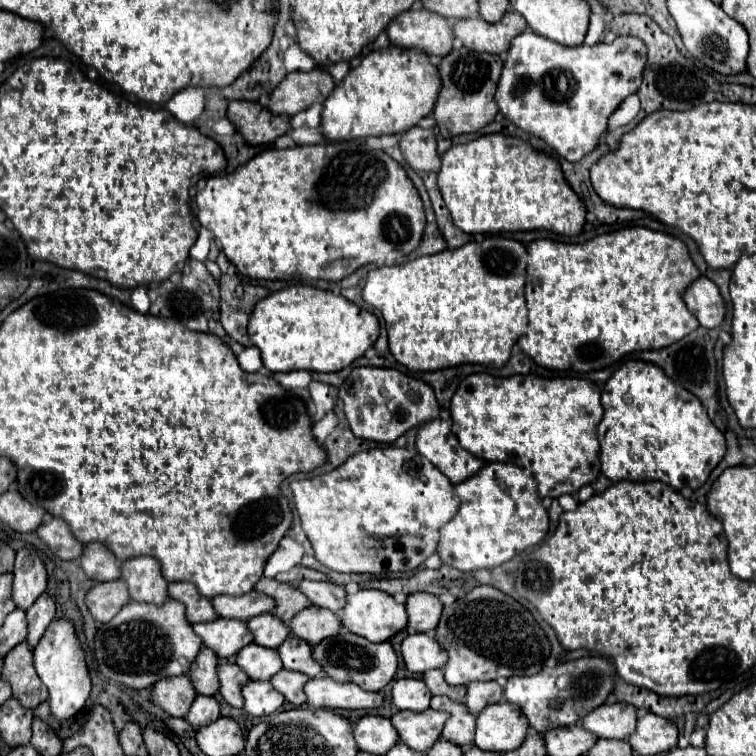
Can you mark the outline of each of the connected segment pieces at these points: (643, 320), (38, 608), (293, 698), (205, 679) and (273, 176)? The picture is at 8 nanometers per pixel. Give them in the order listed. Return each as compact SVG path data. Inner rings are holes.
M635 226L599 235L585 244L535 240L527 246L527 252L525 300L529 324L517 346L543 368L585 374L613 364L631 352L671 346L699 326L681 300L681 292L699 276L699 270L691 262L685 244L675 236Z
M43 594L43 596L39 596L37 598L37 602L29 608L29 612L27 612L27 646L33 650L35 646L37 646L37 642L41 640L41 636L43 636L43 632L45 632L45 628L51 624L51 620L53 620L53 616L55 616L55 602L47 596L47 594Z
M279 670L273 678L271 684L273 688L277 688L277 692L281 692L285 696L285 702L293 704L293 706L301 706L305 704L305 694L303 694L303 686L309 678L301 672L291 672L291 670Z
M201 648L195 662L191 664L187 676L191 678L191 684L195 688L195 692L203 694L203 696L213 696L219 690L219 680L215 674L215 666L217 666L217 656L213 654L211 648Z
M349 140L349 142L329 142L329 144L317 144L317 146L295 146L295 148L267 148L253 156L249 162L241 164L235 168L231 174L221 174L221 176L211 176L205 184L203 190L197 192L195 196L197 202L197 220L201 226L213 232L215 240L221 244L221 250L225 252L227 260L245 276L255 278L255 280L341 280L349 274L353 274L357 268L375 262L375 264L395 264L395 260L401 260L403 256L411 254L425 228L425 212L421 198L407 178L405 170L383 150L369 150L365 146L365 140Z

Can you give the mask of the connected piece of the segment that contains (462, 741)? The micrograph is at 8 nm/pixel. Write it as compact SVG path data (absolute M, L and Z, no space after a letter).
M433 696L431 698L433 710L443 710L449 714L441 736L461 748L469 748L473 744L475 736L475 718L467 712L467 708L459 702L453 702L445 696Z

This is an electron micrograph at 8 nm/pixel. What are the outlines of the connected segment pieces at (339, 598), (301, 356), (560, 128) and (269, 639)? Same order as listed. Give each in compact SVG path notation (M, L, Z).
M303 580L299 582L299 592L303 592L315 606L319 608L329 608L331 612L339 614L343 604L345 604L345 590L337 584L331 582L313 582L313 580Z
M295 284L259 300L251 312L247 334L261 350L269 372L337 372L365 354L379 336L379 320L343 296Z
M527 28L505 54L495 100L505 120L543 140L559 158L577 162L595 148L613 110L637 92L645 60L647 48L635 36L619 36L611 44L567 48Z
M259 614L251 618L247 628L253 634L253 642L265 648L277 648L289 636L287 624L271 614Z

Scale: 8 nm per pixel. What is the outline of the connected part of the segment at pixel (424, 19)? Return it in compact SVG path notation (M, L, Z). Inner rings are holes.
M407 10L385 28L393 46L415 48L429 56L445 56L451 50L453 30L447 18L427 10Z

